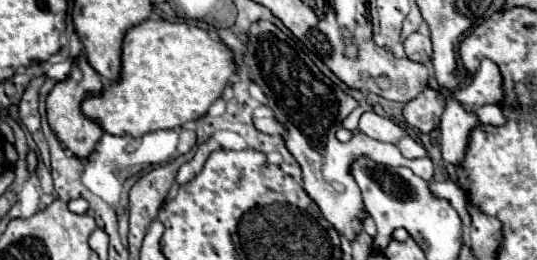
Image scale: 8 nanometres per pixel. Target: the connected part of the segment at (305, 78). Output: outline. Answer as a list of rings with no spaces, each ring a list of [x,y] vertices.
[[[267,19],[255,21],[249,27],[249,41],[243,61],[251,71],[251,79],[263,89],[267,97],[267,107],[271,107],[275,119],[287,127],[285,145],[303,169],[303,187],[307,195],[319,205],[323,217],[345,239],[351,241],[361,231],[361,219],[365,217],[361,191],[349,175],[353,159],[367,155],[377,163],[405,165],[425,181],[433,179],[434,165],[429,157],[405,159],[395,145],[377,141],[362,132],[355,134],[346,143],[337,141],[337,127],[359,103],[353,97],[349,97],[343,89],[339,89],[315,65],[309,51],[305,57],[305,45],[301,45],[301,41],[297,41],[287,29],[279,29]]]

